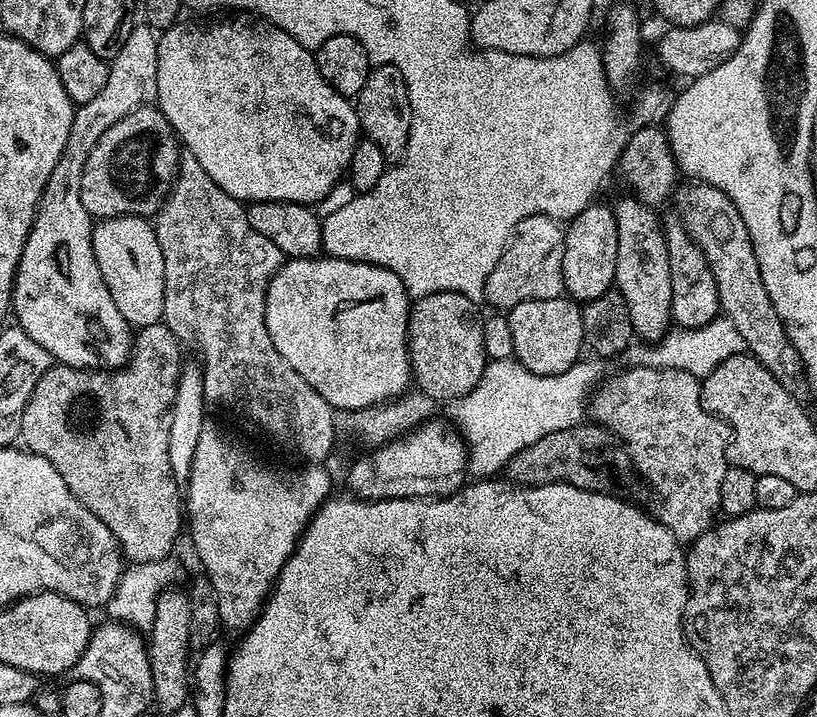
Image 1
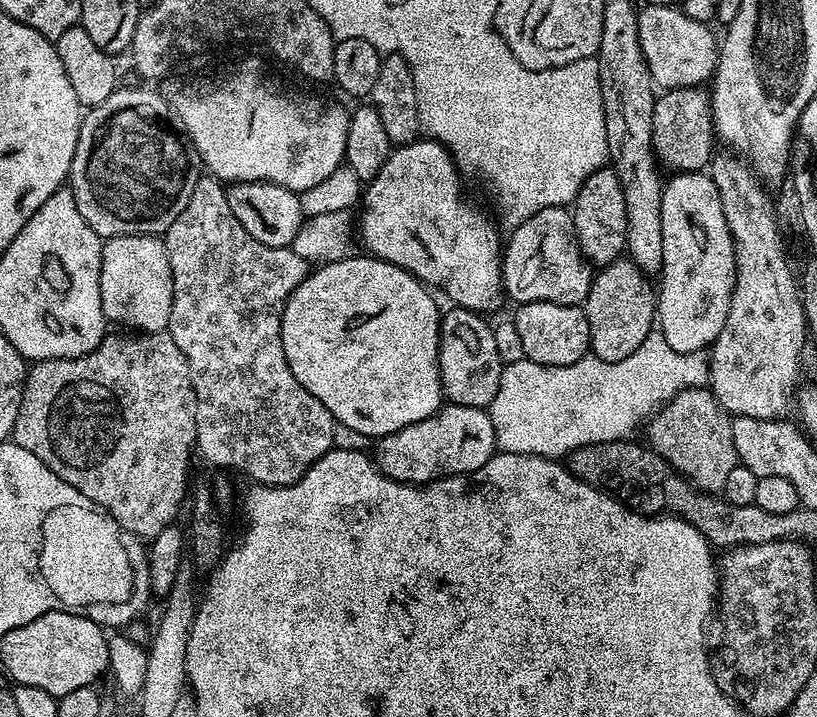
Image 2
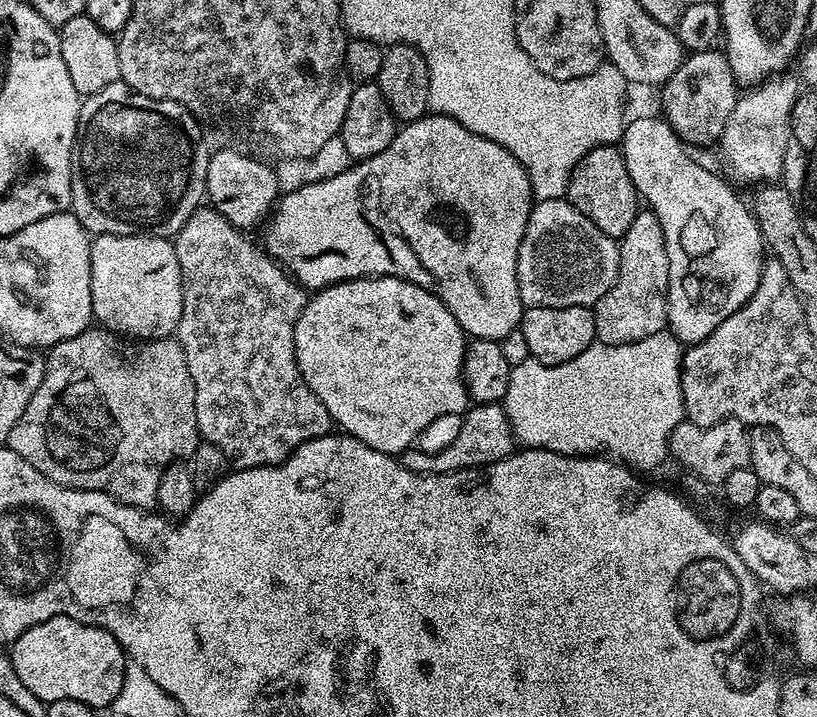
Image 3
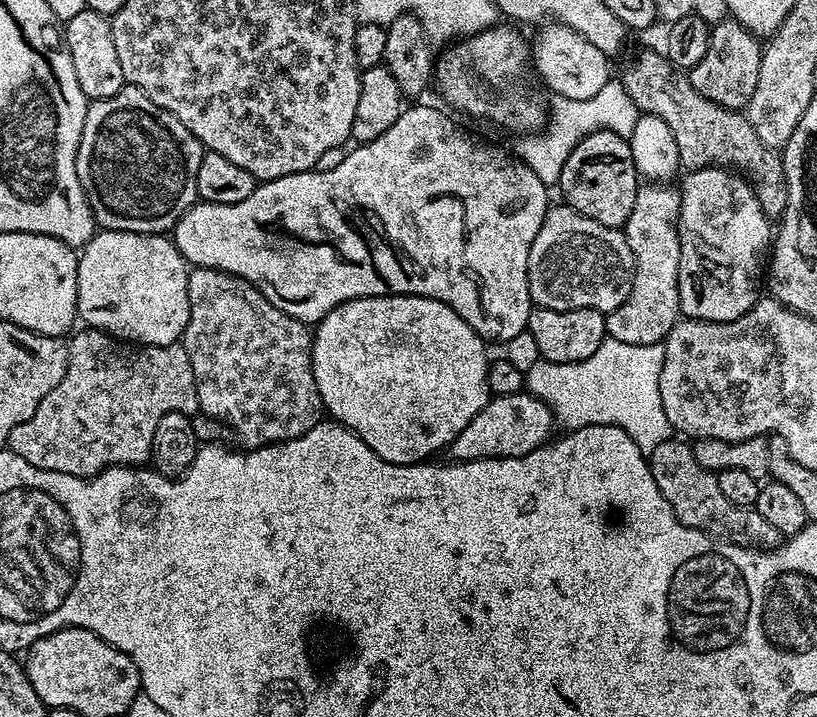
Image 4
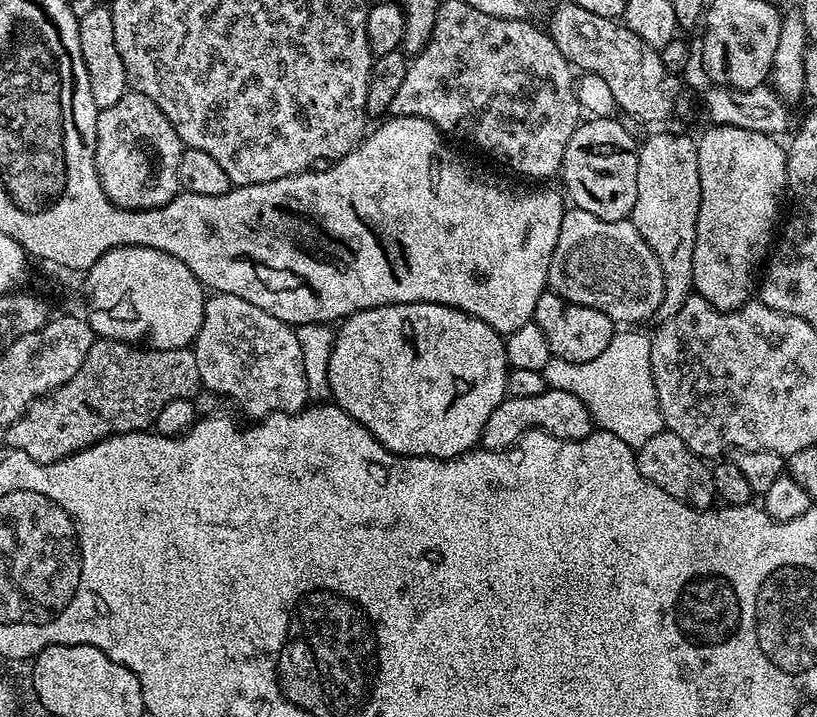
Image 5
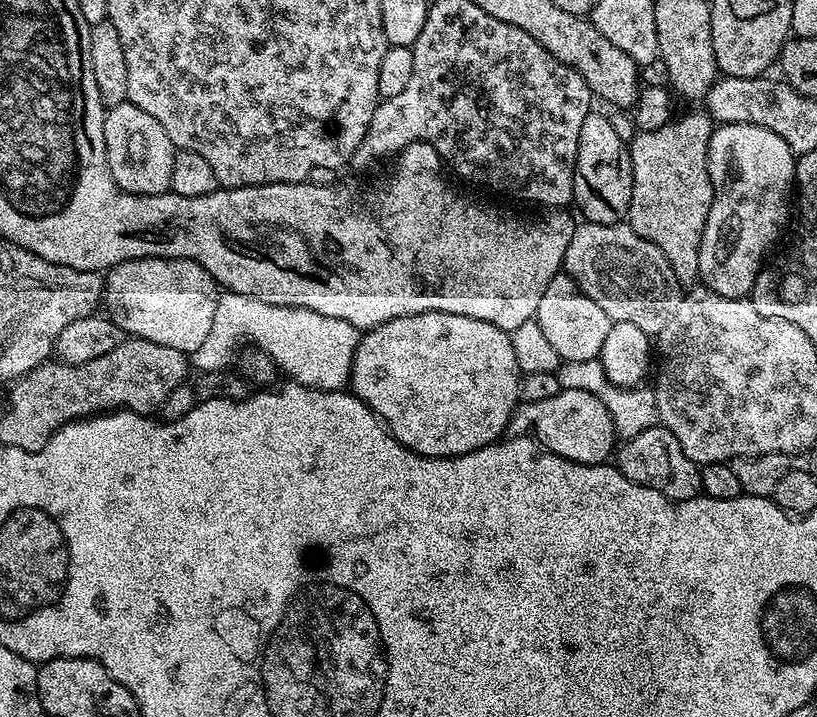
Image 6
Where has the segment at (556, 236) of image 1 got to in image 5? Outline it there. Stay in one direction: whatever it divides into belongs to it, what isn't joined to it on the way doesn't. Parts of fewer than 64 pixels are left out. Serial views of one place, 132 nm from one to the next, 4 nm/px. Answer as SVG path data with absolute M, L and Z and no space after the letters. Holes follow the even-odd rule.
M575 206L565 211L554 252L548 260L548 288L572 304L602 310L602 314L606 314L620 326L636 326L639 325L636 324L639 320L655 317L664 297L662 268L658 266L658 260L650 246L646 246L642 234L638 234L638 230L632 225L631 219L606 222Z

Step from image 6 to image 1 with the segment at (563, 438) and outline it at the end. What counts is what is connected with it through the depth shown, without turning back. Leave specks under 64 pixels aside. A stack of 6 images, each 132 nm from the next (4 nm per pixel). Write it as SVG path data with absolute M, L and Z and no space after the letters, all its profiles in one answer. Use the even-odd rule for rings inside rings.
M429 418L397 440L358 457L348 468L347 491L361 500L415 500L459 492L466 483L468 446L455 424L436 419Z

